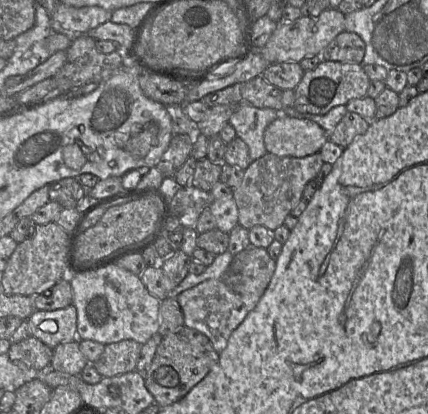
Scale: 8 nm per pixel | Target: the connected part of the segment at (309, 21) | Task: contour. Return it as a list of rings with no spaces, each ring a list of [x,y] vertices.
[[[338,8],[323,10],[318,16],[301,16],[294,21],[279,22],[267,43],[257,51],[270,63],[300,62],[305,57],[321,55],[324,48],[345,31],[345,14]]]

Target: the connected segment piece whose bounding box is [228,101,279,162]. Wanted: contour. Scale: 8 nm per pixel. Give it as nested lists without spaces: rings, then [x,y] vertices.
[[[244,101],[235,106],[235,111],[228,123],[234,127],[237,137],[249,147],[251,162],[267,153],[264,131],[278,116],[279,111],[271,108],[258,108]]]

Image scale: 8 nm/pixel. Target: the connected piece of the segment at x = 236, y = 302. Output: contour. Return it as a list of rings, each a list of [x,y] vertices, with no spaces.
[[[250,243],[247,248],[234,255],[220,277],[204,281],[176,297],[183,313],[184,326],[204,334],[211,341],[215,351],[221,353],[233,331],[259,303],[271,281],[275,267],[276,261],[269,256],[265,248]]]

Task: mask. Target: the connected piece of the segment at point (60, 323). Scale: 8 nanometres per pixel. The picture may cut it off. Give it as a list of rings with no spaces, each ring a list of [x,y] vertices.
[[[74,305],[57,310],[35,310],[27,319],[30,335],[36,337],[48,347],[55,349],[61,343],[77,339],[77,311]]]

